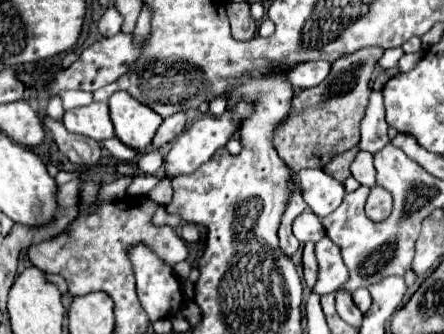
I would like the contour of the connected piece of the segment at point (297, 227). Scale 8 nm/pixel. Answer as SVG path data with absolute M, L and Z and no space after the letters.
M305 210L293 222L293 234L303 244L305 242L319 242L325 236L325 228L323 228L321 220L311 210Z

